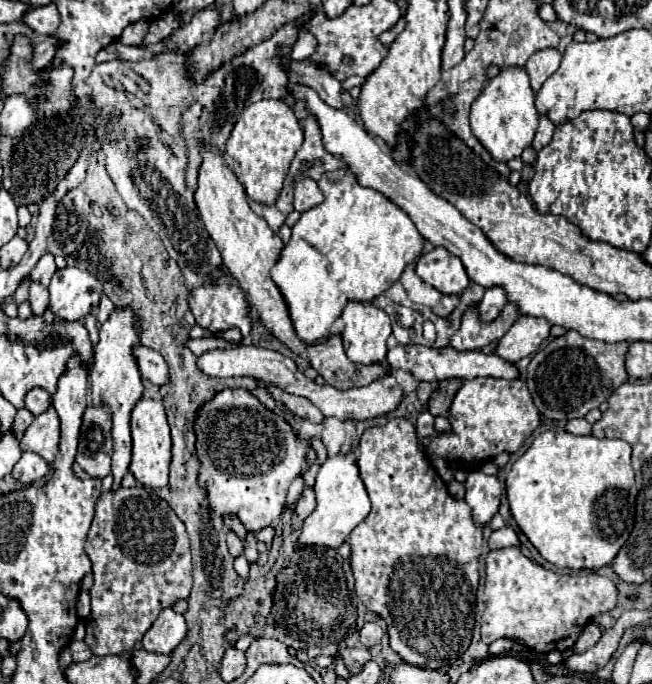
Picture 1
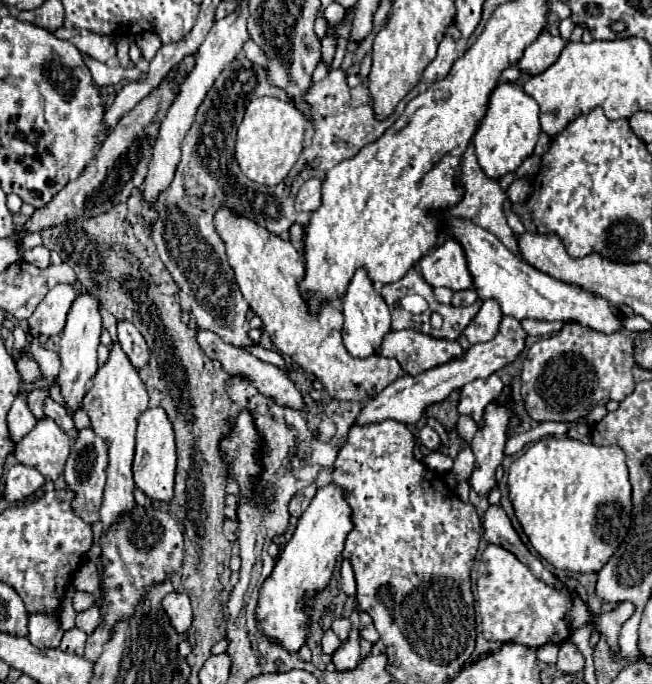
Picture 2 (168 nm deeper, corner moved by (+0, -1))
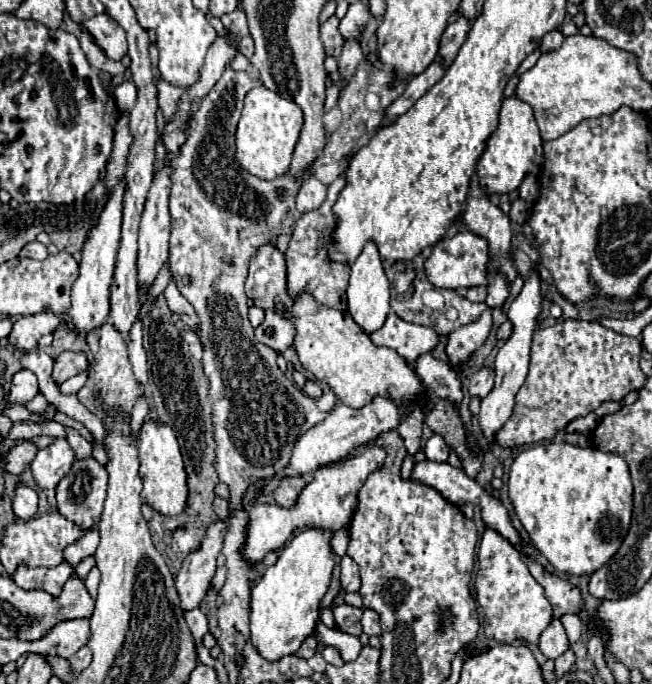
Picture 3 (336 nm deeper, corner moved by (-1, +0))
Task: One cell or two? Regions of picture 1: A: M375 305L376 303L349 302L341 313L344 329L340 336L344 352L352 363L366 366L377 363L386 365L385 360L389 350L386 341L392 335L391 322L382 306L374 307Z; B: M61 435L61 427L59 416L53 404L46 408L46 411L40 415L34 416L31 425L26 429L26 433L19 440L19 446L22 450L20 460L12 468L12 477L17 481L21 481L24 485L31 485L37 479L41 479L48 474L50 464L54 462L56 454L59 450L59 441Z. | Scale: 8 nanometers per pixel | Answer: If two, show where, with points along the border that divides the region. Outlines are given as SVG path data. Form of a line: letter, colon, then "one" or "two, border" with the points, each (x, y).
A: one
B: two, border (23, 452), (25, 450), (36, 452), (49, 465)

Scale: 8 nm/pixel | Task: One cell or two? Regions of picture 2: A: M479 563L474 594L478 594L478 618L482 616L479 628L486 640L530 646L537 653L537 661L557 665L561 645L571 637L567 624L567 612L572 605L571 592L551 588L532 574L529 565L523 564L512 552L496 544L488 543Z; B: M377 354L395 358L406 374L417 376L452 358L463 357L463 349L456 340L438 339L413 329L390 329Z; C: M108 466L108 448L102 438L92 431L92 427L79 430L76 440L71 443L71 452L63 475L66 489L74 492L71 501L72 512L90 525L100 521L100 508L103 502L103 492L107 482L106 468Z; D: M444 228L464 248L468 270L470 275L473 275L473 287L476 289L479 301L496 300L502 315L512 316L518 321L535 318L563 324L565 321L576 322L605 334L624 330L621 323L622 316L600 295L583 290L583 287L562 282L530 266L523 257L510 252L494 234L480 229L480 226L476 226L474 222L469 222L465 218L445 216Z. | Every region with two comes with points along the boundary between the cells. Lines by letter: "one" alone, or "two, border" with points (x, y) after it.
A: two, border (560, 645), (554, 641), (548, 641), (535, 649)
B: one
C: one
D: one

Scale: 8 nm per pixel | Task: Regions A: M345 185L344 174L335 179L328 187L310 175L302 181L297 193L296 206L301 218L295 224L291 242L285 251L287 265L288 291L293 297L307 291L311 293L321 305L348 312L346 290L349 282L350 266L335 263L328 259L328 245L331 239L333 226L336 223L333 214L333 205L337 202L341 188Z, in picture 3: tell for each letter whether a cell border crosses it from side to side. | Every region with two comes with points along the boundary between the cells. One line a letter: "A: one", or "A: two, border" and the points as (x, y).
A: two, border (328, 187), (326, 196), (320, 205), (317, 208), (302, 213)

